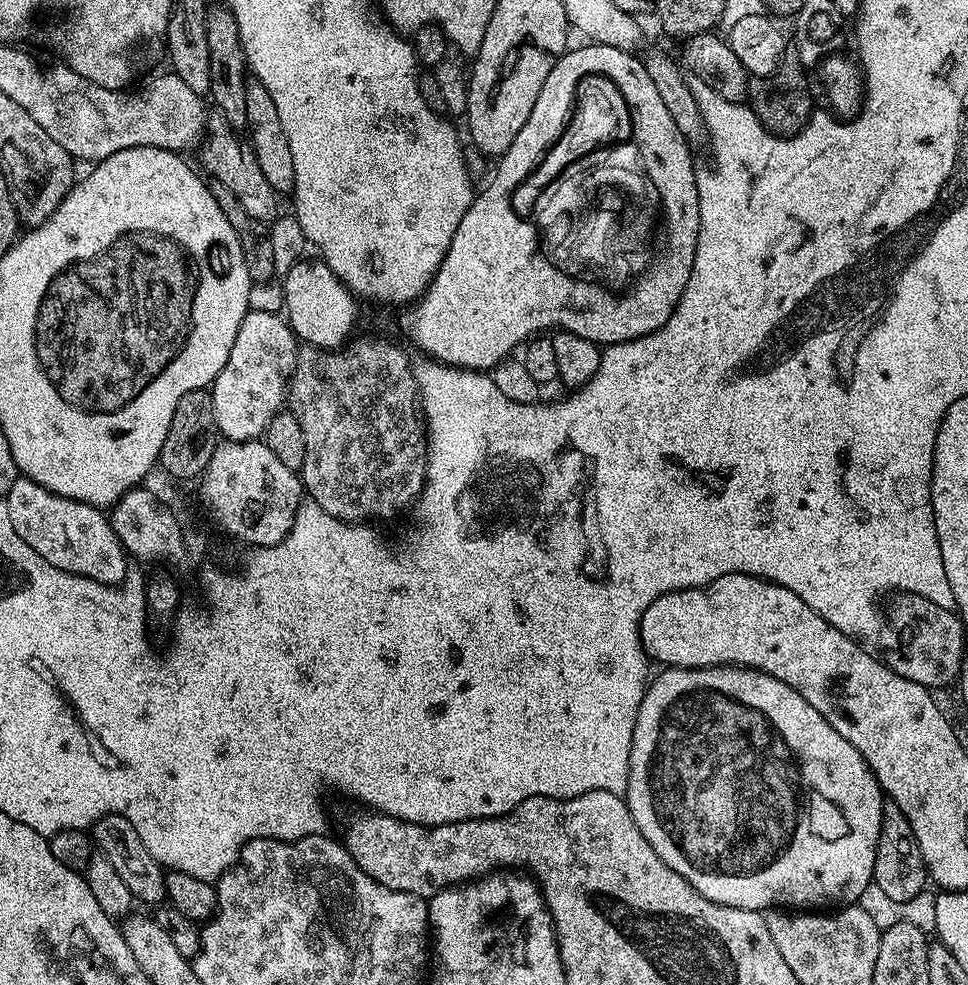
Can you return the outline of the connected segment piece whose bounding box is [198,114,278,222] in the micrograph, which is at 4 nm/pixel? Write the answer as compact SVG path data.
M209 115L206 120L206 131L198 148L201 164L199 167L209 177L212 175L214 178L212 180L216 184L221 184L227 188L227 195L236 199L242 210L246 211L249 216L263 222L276 220L278 216L278 210L276 210L278 193L272 189L270 182L266 182L266 177L262 175L262 170L258 167L258 162L252 153L251 143L245 142L243 139L240 141L232 133L235 132L233 125L229 124L223 115L215 115Z

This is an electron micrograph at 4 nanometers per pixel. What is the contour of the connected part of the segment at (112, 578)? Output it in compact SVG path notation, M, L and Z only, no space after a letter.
M19 479L10 486L12 490L11 513L15 520L15 526L23 533L25 538L30 538L39 543L40 548L50 552L50 546L58 540L58 546L68 546L68 560L74 560L76 554L76 566L80 562L86 562L86 554L92 554L90 558L90 568L94 566L93 585L106 584L109 586L123 585L129 571L127 564L124 543L118 538L118 534L112 528L111 519L101 509L83 504L70 498L62 498L33 480Z

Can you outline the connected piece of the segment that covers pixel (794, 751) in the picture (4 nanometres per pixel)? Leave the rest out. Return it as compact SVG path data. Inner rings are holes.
M721 666L718 668L670 668L665 667L660 677L653 679L651 683L645 687L644 697L642 698L642 706L638 710L638 718L634 722L634 730L632 732L633 745L640 746L644 744L644 748L648 752L652 752L652 800L640 800L640 792L636 786L629 787L626 793L628 801L628 809L630 814L636 820L636 825L642 830L642 834L650 846L654 846L654 852L658 854L666 866L670 866L670 870L674 870L674 874L682 874L682 878L686 878L686 882L690 882L690 886L694 886L694 890L698 890L698 894L702 894L702 898L710 898L710 902L718 902L722 906L734 906L735 908L745 908L751 912L760 912L761 910L772 910L778 908L791 908L804 910L828 910L831 908L845 907L847 904L859 901L862 890L866 890L866 886L872 883L872 871L874 870L874 858L876 857L876 843L878 842L878 834L882 826L882 814L884 813L884 805L886 803L886 793L881 788L879 781L871 770L871 766L862 758L862 754L858 750L854 750L854 746L850 746L850 742L846 742L846 738L842 738L834 726L830 726L826 722L826 718L822 714L818 714L818 710L814 710L814 706L810 706L806 702L806 698L802 698L802 694L798 694L790 686L783 684L778 678L774 678L765 672L757 672L754 668L738 668L735 666ZM856 814L864 814L864 820L860 820L860 832L864 832L864 836L852 836L852 832L856 832ZM824 836L852 836L852 844L856 844L856 852L852 852L852 860L856 860L856 868L836 868L834 877L828 876L828 868L820 868L820 864L828 864L828 860L820 860L820 852L812 852L812 848L820 848L820 840L824 840ZM840 886L840 896L833 896L834 889Z

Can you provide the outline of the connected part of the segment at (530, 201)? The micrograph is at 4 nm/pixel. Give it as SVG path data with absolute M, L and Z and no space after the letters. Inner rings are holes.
M605 76L582 78L577 86L571 115L561 136L541 155L544 157L541 158L540 165L513 190L510 198L513 211L523 218L531 217L535 213L542 190L546 190L546 186L559 180L573 166L579 165L581 163L579 160L583 156L588 156L591 152L614 143L615 140L631 141L634 136L632 115L634 115L633 109L626 106L626 98L622 98L622 90L618 90L618 86L610 82L610 78Z

